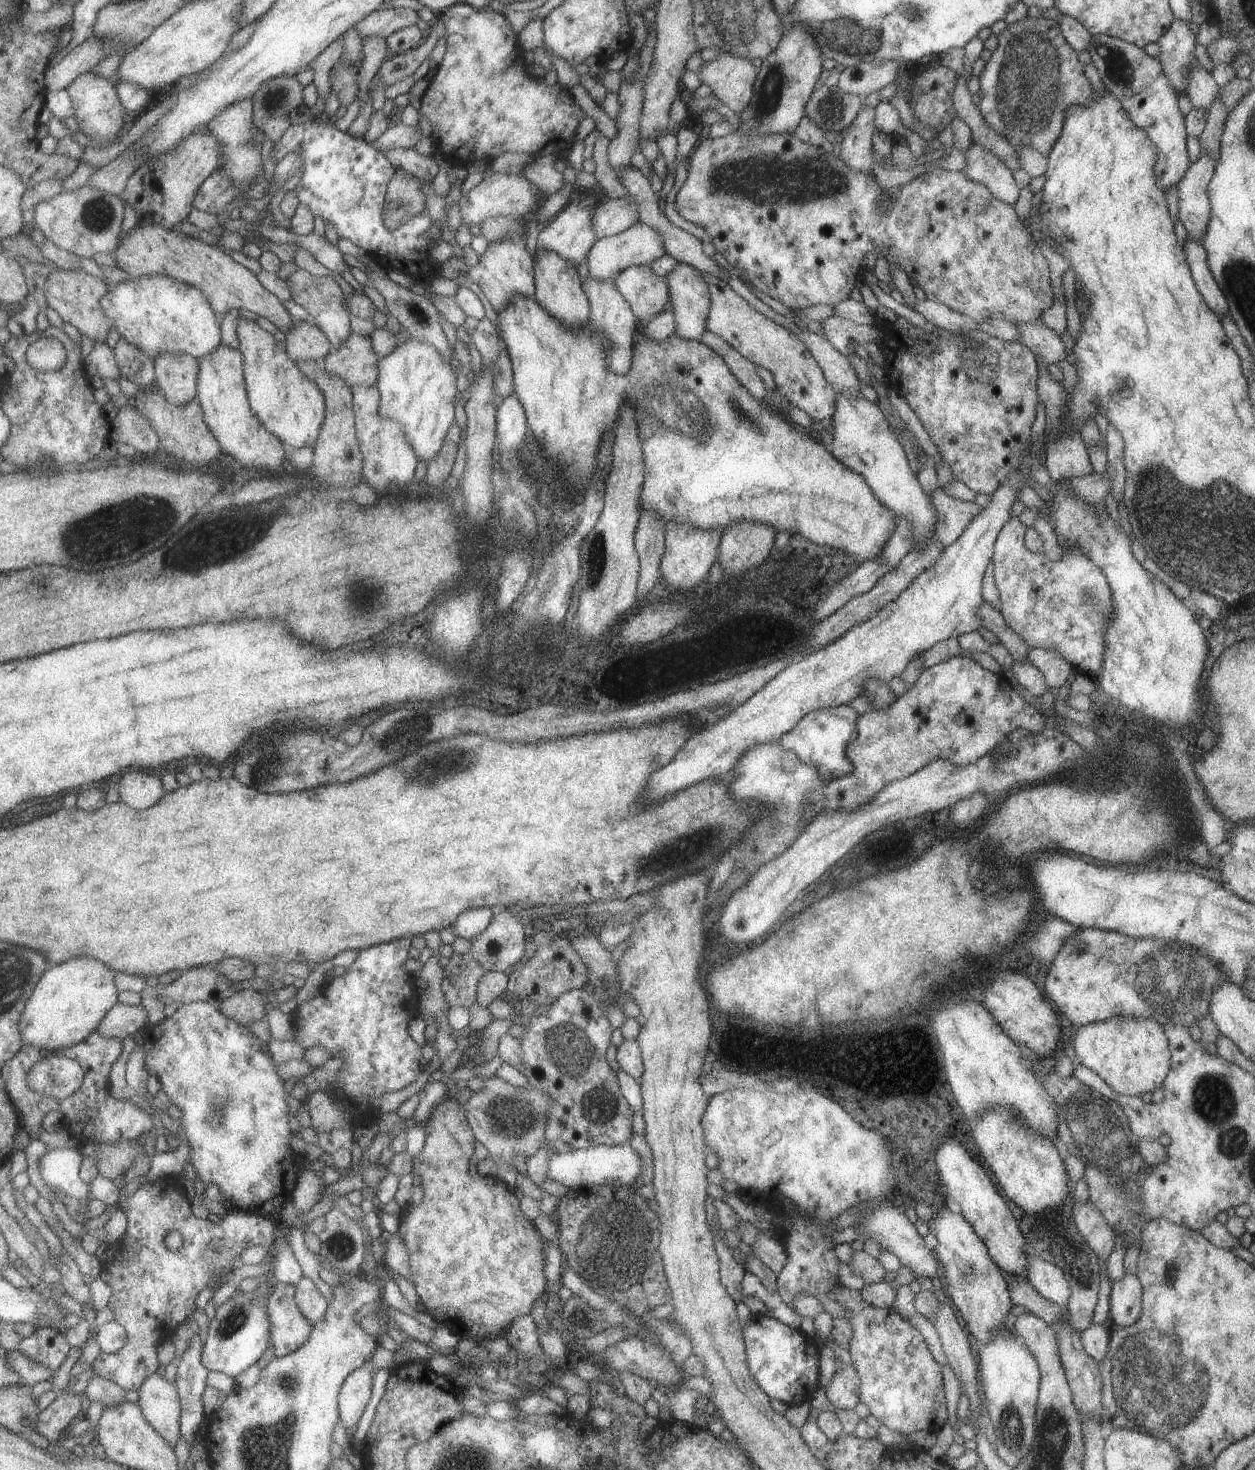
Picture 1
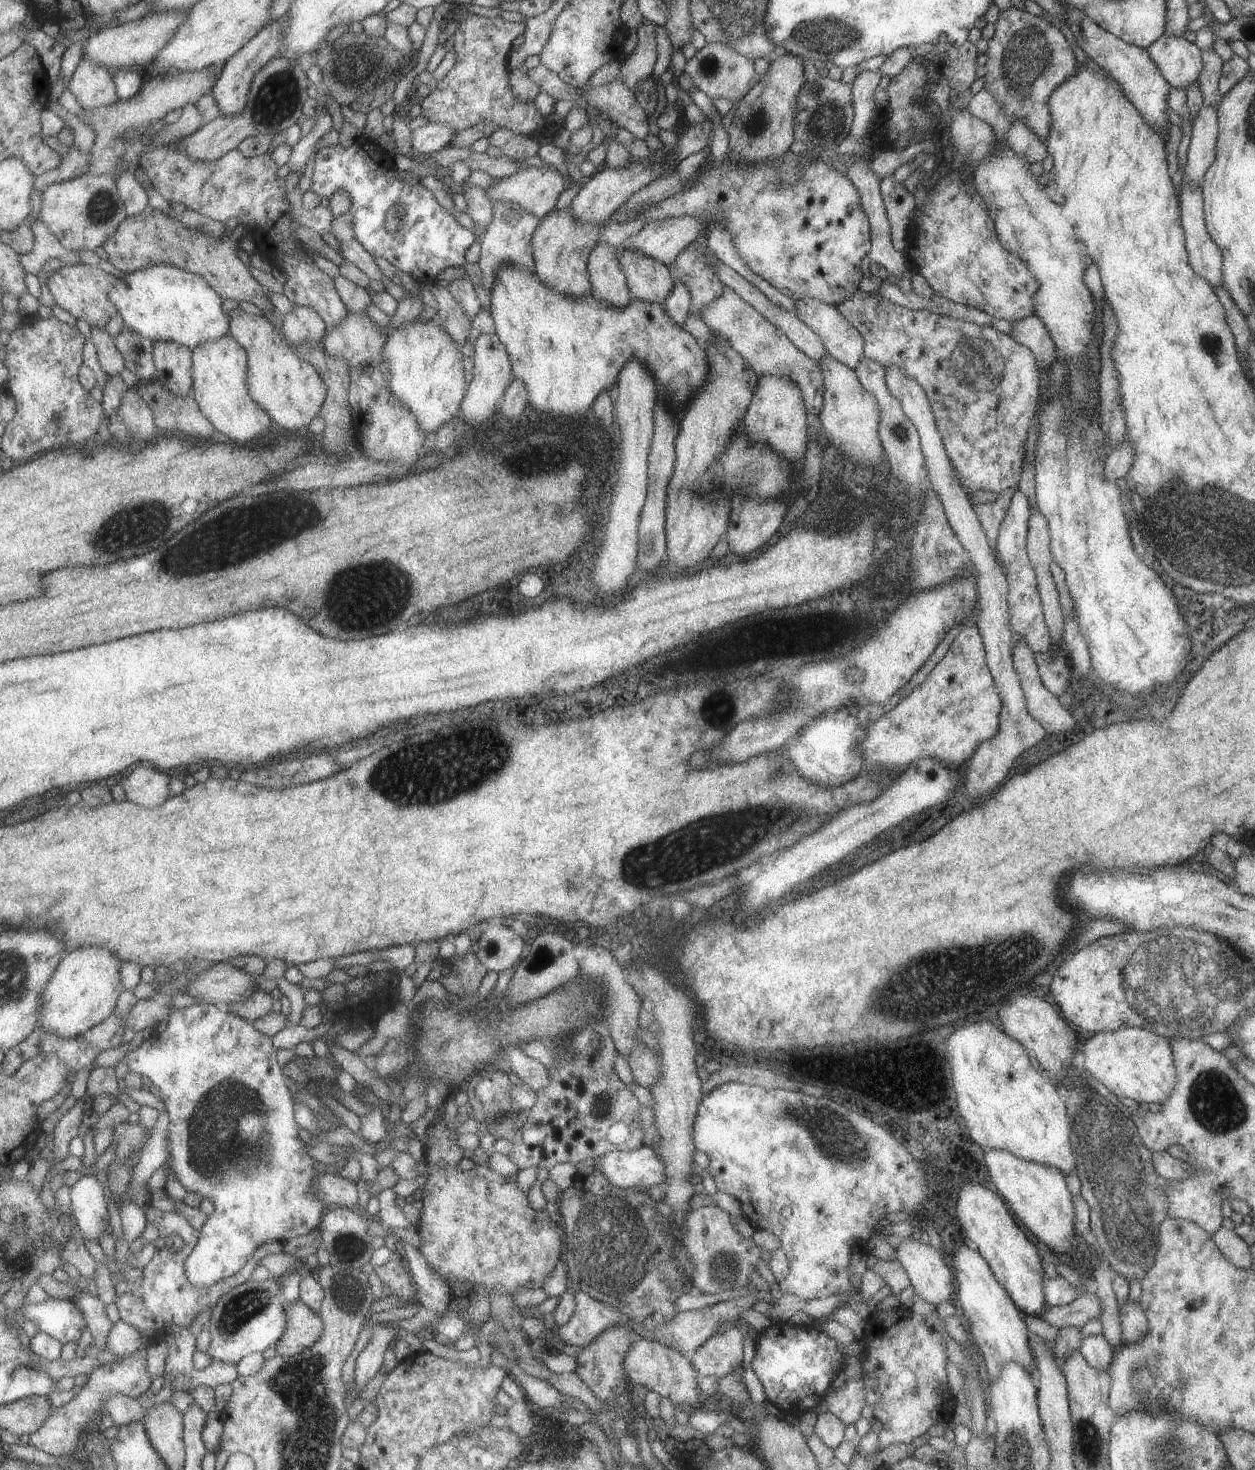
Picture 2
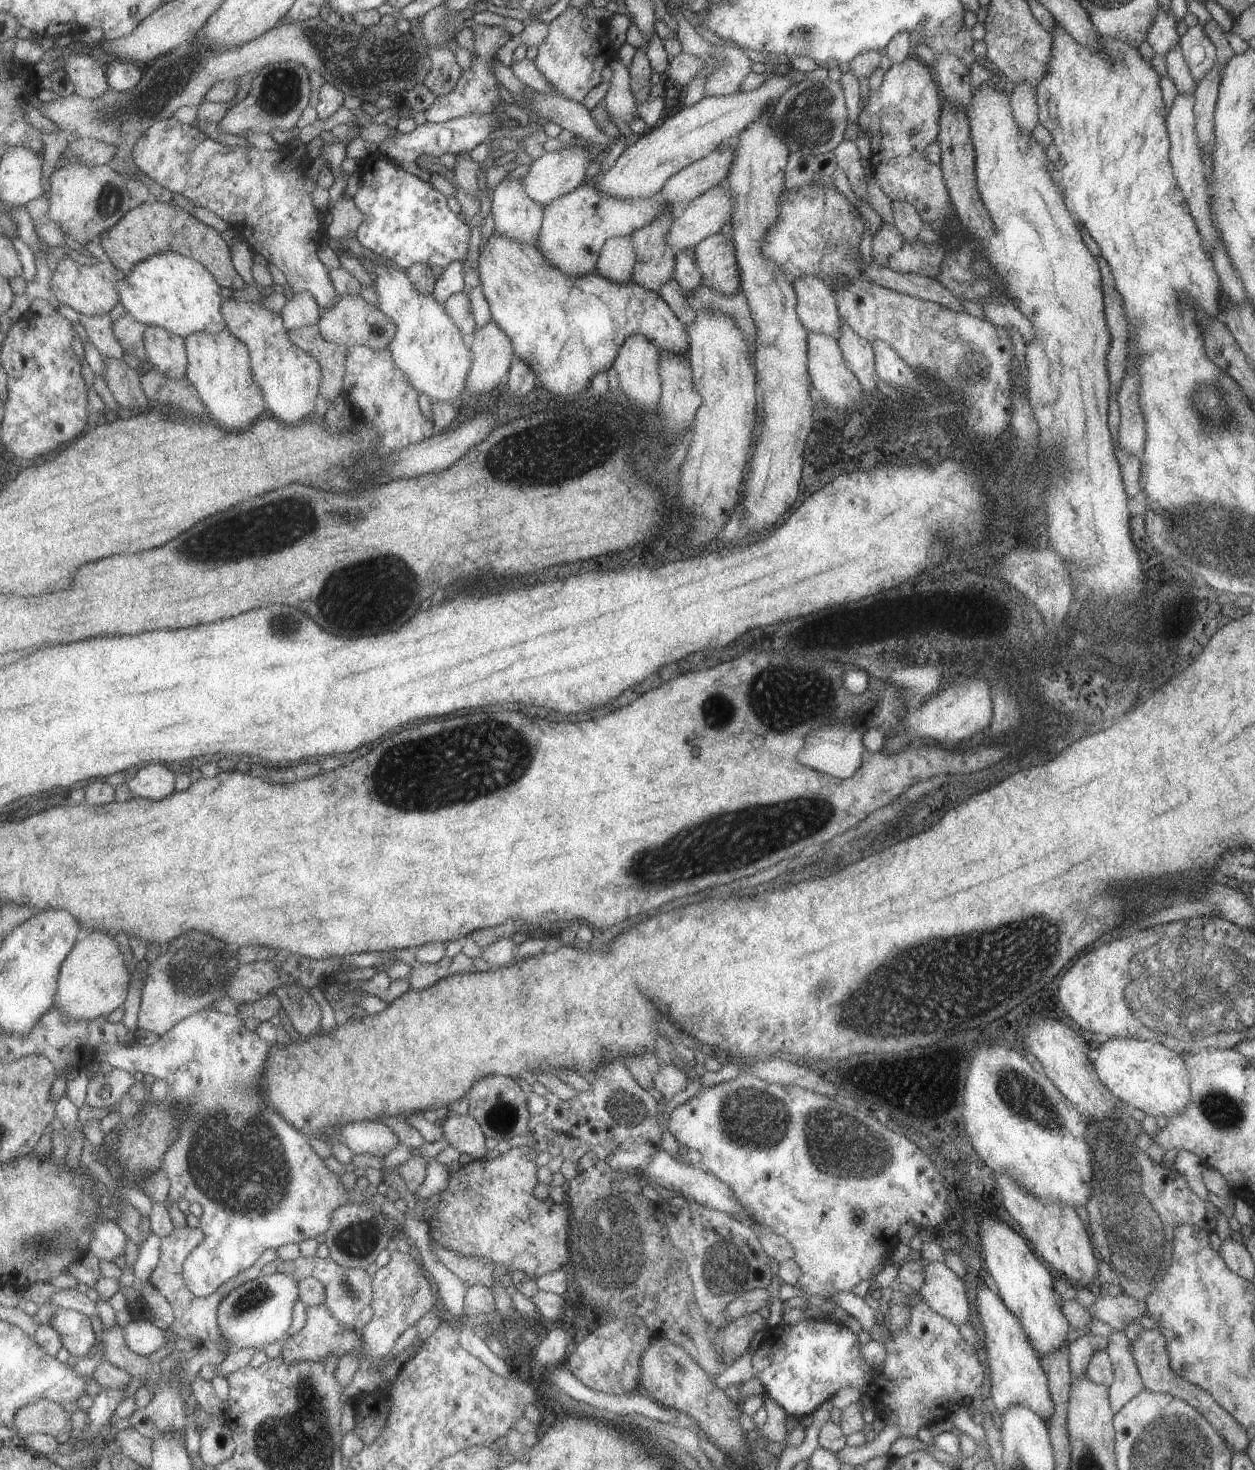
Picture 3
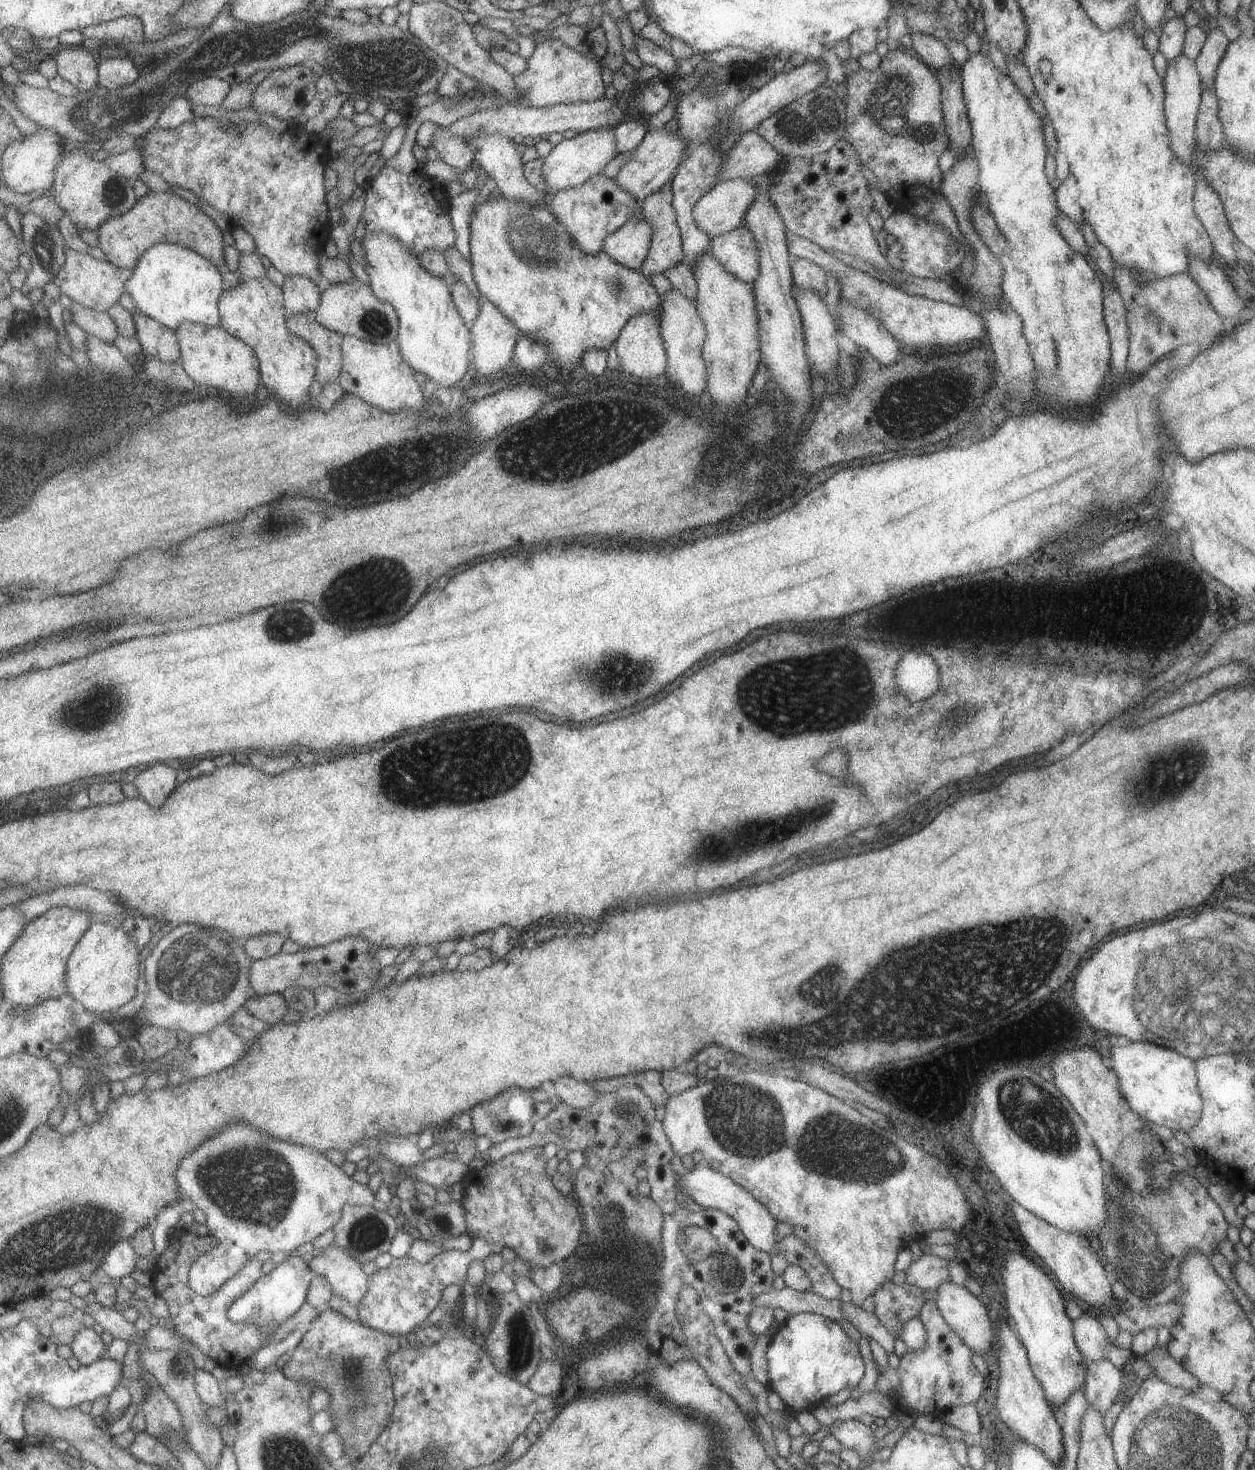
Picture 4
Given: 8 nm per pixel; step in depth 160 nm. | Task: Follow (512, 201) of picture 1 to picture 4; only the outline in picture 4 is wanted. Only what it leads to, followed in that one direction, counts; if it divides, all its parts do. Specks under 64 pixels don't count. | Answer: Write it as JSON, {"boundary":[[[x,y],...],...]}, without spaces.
{"boundary":[[[612,127],[589,129],[582,133],[567,134],[557,145],[553,145],[544,158],[541,174],[548,192],[553,194],[561,189],[573,188],[583,184],[593,175],[599,175],[602,168],[617,154]]]}

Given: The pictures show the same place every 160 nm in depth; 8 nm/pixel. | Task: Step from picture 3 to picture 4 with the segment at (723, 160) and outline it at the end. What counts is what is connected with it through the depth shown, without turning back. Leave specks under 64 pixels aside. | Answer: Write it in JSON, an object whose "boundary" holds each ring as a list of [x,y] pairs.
{"boundary":[[[747,131],[732,146],[718,174],[718,181],[743,177],[752,179],[767,175],[777,166],[781,157],[771,143],[763,140],[757,131]]]}

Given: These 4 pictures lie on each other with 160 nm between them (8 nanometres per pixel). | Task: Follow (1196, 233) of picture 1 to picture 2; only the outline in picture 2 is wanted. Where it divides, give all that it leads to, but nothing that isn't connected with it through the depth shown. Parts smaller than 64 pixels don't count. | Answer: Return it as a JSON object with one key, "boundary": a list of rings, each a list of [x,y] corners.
{"boundary":[[[1202,104],[1190,123],[1191,135],[1186,165],[1183,167],[1183,179],[1199,187],[1203,173],[1214,159],[1218,133],[1216,106]]]}

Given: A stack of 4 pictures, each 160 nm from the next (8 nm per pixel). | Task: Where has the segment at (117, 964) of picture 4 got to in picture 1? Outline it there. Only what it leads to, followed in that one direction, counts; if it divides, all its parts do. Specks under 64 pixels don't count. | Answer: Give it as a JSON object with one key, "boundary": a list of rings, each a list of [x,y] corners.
{"boundary":[[[89,956],[73,958],[65,964],[49,968],[26,1005],[20,1023],[24,1044],[58,1053],[87,1040],[94,1031],[98,1031],[108,1013],[118,1004],[117,974],[107,964]]]}

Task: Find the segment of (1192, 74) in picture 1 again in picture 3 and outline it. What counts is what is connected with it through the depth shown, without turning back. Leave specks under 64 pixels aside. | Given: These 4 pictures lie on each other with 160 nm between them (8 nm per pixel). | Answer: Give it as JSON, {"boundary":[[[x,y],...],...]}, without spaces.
{"boundary":[[[1159,6],[1151,22],[1151,28],[1147,30],[1146,42],[1151,46],[1153,54],[1164,57],[1165,52],[1180,41],[1179,34],[1176,32],[1176,24],[1173,16],[1165,8]]]}

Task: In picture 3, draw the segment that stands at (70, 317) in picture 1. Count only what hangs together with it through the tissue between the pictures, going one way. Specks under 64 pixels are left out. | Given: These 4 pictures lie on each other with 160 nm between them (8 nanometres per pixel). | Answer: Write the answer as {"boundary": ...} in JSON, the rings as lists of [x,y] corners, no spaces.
{"boundary":[[[66,252],[55,261],[50,290],[59,302],[71,307],[80,315],[107,316],[120,303],[117,282],[124,280],[126,276],[127,274],[111,262],[88,265],[80,257]]]}

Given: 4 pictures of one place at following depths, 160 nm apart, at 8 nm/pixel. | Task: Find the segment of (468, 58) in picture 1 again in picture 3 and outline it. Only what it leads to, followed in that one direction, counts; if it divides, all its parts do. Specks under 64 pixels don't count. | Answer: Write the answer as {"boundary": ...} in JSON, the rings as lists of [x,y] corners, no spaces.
{"boundary":[[[469,23],[473,34],[473,52],[471,52],[471,64],[466,70],[461,70],[459,79],[455,82],[453,90],[449,94],[436,95],[434,103],[424,112],[427,114],[428,123],[446,122],[461,116],[485,116],[494,112],[499,104],[497,79],[493,74],[493,63],[497,59],[499,48],[508,42],[511,34],[503,26],[486,26]]]}

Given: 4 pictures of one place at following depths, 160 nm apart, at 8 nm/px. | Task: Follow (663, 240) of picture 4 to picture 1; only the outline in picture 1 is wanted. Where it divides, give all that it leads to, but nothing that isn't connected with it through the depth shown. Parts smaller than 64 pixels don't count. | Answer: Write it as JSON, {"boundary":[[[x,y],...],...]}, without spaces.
{"boundary":[[[631,265],[629,268],[625,268],[615,278],[614,285],[621,298],[629,304],[637,323],[645,323],[666,310],[669,305],[666,280],[653,274],[647,265]]]}

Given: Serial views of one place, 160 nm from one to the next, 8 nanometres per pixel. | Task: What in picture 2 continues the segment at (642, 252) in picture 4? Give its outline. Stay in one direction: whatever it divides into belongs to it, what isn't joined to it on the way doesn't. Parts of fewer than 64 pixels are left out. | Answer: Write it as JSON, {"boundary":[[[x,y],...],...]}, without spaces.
{"boundary":[[[597,243],[588,254],[586,267],[591,294],[612,307],[626,307],[631,296],[618,261],[618,249],[607,243]]]}

